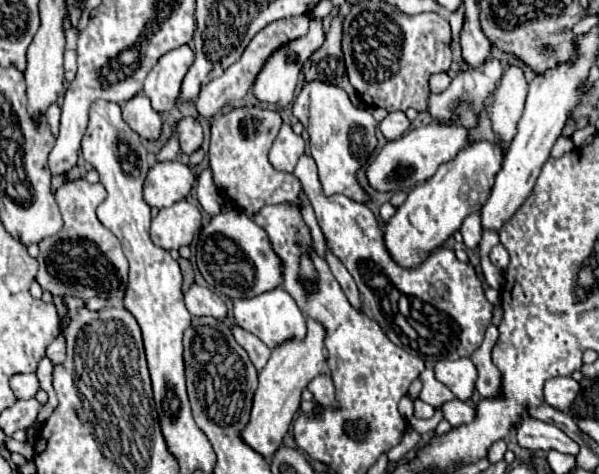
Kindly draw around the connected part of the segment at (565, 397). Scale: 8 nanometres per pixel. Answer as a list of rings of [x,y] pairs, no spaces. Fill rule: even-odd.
[[[554,377],[554,379],[548,379],[544,385],[544,399],[554,409],[568,411],[578,391],[580,391],[580,385],[572,377]]]

